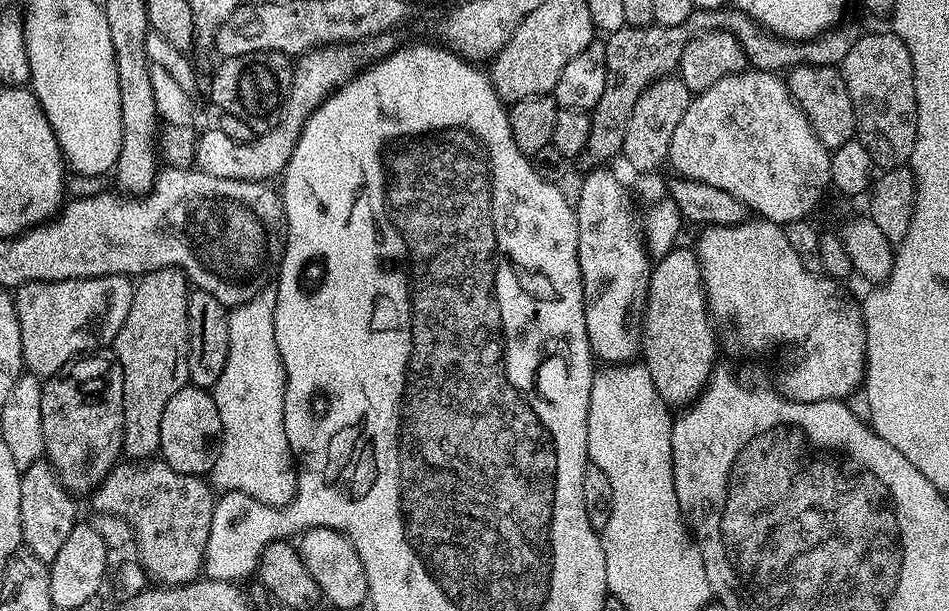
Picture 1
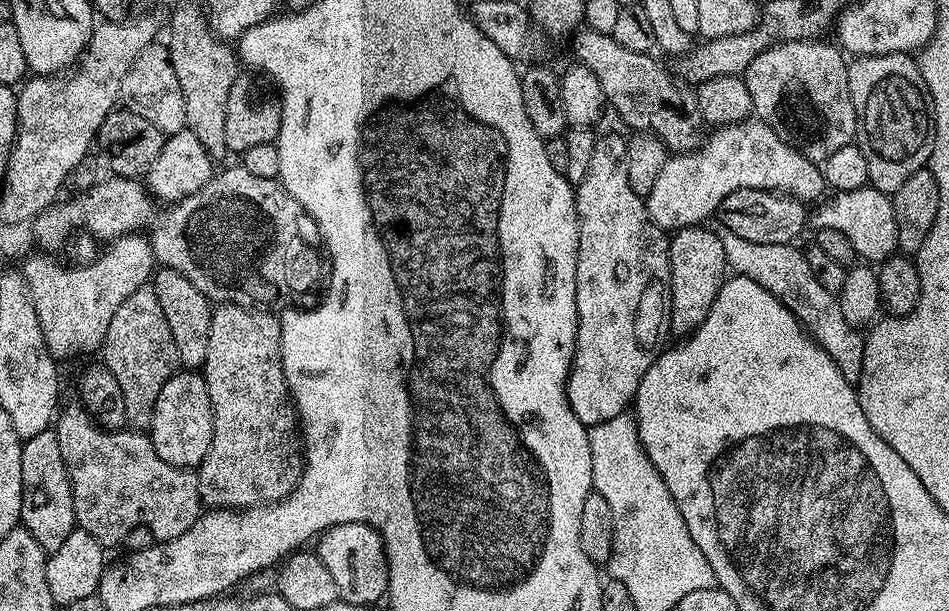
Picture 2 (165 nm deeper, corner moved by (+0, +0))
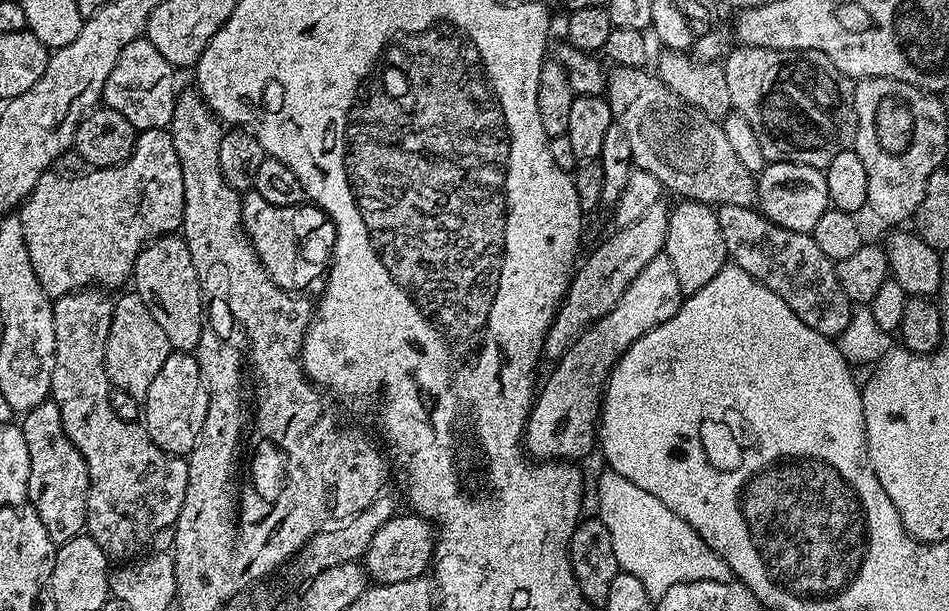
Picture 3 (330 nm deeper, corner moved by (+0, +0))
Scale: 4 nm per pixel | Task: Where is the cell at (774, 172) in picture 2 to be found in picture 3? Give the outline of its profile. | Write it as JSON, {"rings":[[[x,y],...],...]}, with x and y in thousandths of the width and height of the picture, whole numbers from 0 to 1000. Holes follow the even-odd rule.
{"rings":[[[697,331],[685,337],[685,344],[681,344],[681,350],[672,357],[672,363],[649,376],[642,393],[634,394],[621,416],[620,427],[615,434],[612,430],[606,440],[599,468],[599,480],[590,493],[590,502],[586,507],[586,522],[579,534],[577,548],[573,552],[572,581],[574,584],[593,583],[596,571],[603,565],[603,558],[626,525],[638,517],[649,499],[651,488],[660,475],[660,468],[672,448],[677,448],[679,437],[690,419],[699,414],[706,345],[705,336],[702,337],[702,334]]]}

